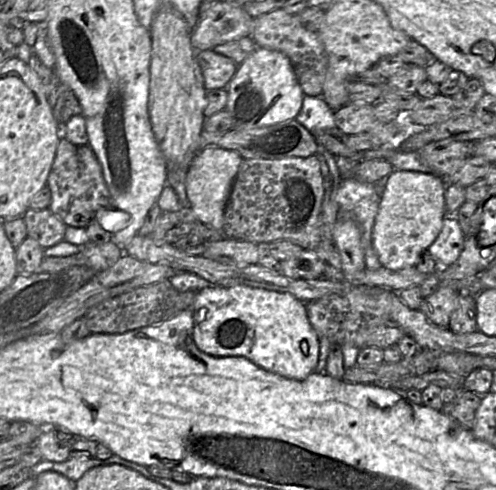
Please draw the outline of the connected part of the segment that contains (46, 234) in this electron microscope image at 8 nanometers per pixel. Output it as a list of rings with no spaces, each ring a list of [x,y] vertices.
[[[49,208],[28,209],[24,215],[28,237],[39,243],[43,249],[52,247],[64,240],[67,225]]]

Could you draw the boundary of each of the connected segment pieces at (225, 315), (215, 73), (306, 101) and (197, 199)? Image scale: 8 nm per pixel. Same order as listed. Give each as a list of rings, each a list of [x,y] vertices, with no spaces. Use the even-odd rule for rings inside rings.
[[[207,285],[196,291],[193,308],[193,340],[200,351],[214,357],[240,356],[283,377],[302,380],[313,373],[319,356],[319,335],[310,324],[305,304],[290,293],[246,285]]]
[[[198,50],[196,58],[199,63],[205,89],[227,88],[238,65],[230,58],[210,50]]]
[[[304,95],[301,110],[295,120],[310,132],[335,127],[334,111],[321,96]]]
[[[220,147],[199,150],[192,158],[186,172],[186,195],[189,207],[205,225],[222,229],[225,207],[242,159],[236,151]]]

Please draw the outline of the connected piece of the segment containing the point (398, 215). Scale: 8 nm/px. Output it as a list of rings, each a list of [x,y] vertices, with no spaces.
[[[397,170],[387,176],[372,231],[373,248],[383,267],[400,270],[417,265],[421,254],[435,241],[442,229],[446,215],[444,189],[443,178],[433,173]]]

